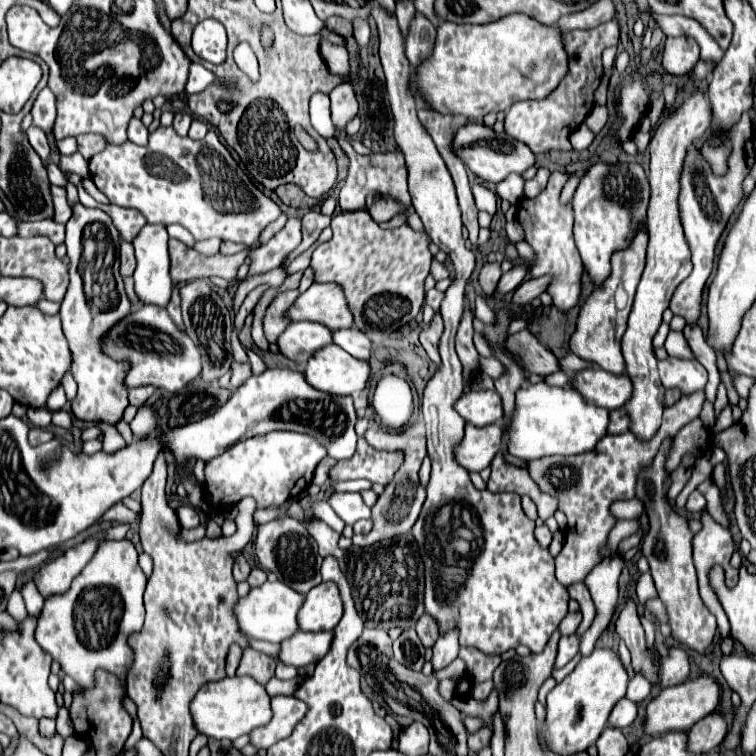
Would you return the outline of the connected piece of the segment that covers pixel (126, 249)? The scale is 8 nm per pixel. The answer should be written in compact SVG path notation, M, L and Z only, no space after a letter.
M121 242L119 250L119 260L121 260L121 276L131 276L135 270L135 256L133 256L133 244L131 242Z

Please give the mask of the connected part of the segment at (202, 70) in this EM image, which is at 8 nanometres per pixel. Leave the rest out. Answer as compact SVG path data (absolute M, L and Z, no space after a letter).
M193 64L191 72L189 72L189 80L187 80L187 86L185 86L185 94L195 94L195 92L201 92L203 88L207 88L209 84L215 82L215 76L211 70L207 70L205 66L201 64Z

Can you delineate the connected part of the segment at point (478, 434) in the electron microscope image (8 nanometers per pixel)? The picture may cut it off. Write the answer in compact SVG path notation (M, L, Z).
M467 424L465 438L457 446L457 462L465 466L469 472L481 472L483 468L491 466L493 458L501 450L503 430L501 424L489 424L485 428L477 428Z

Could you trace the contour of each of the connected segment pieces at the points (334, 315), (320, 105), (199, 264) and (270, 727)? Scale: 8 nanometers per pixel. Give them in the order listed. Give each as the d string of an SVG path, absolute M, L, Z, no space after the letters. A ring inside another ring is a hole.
M335 282L313 284L297 298L287 314L293 322L319 322L331 330L353 326L353 314L349 310L343 286Z
M313 94L311 96L311 124L323 136L331 138L335 134L335 126L331 122L331 106L327 94Z
M169 240L169 256L171 256L171 276L179 282L191 282L197 278L209 278L209 276L221 276L231 282L229 296L233 298L237 292L237 270L247 258L247 252L239 252L233 256L215 254L215 256L203 256L193 248L187 248L179 240Z
M273 696L271 698L273 718L269 724L251 732L251 744L257 748L269 748L275 742L291 736L293 728L305 718L309 706L295 696Z

